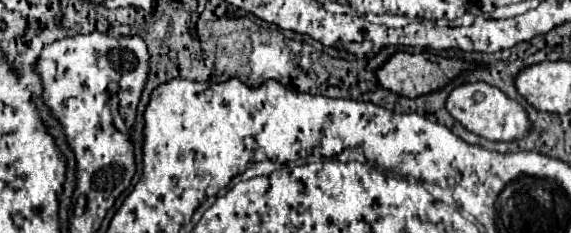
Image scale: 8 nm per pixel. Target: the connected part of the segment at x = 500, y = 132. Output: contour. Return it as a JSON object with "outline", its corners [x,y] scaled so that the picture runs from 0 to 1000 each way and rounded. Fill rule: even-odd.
{"outline":[[[844,348],[799,373],[788,399],[788,416],[781,425],[781,459],[785,459],[788,494],[799,519],[806,519],[820,562],[827,562],[855,605],[907,605],[918,579],[925,579],[925,562],[932,554],[932,528],[928,528],[921,468],[904,425],[893,425],[876,382],[851,365]],[[834,399],[841,399],[844,425],[834,425],[830,416]]]}

